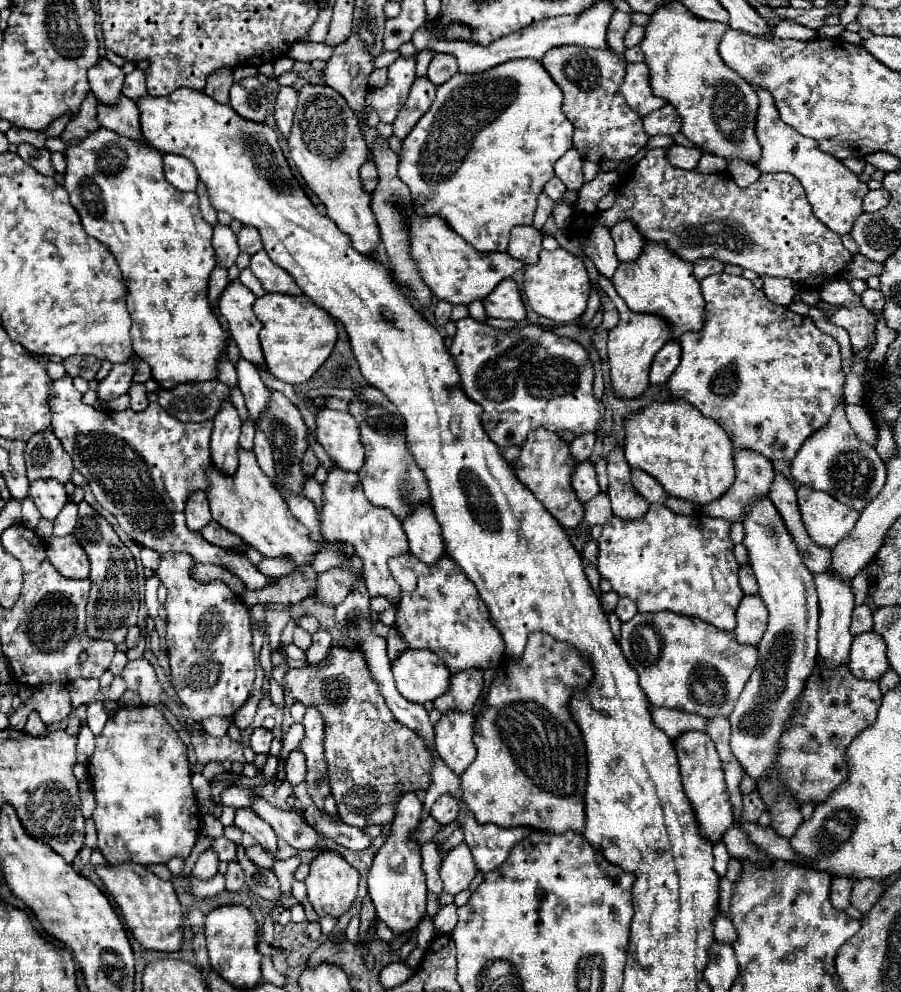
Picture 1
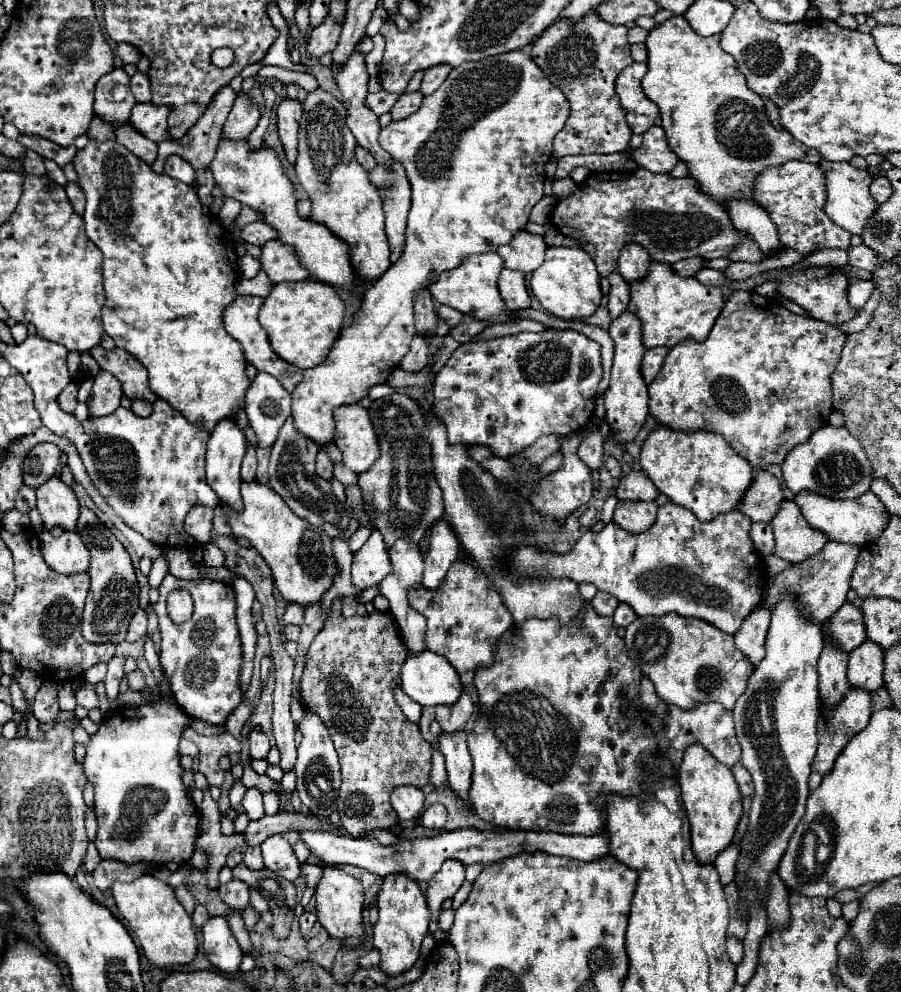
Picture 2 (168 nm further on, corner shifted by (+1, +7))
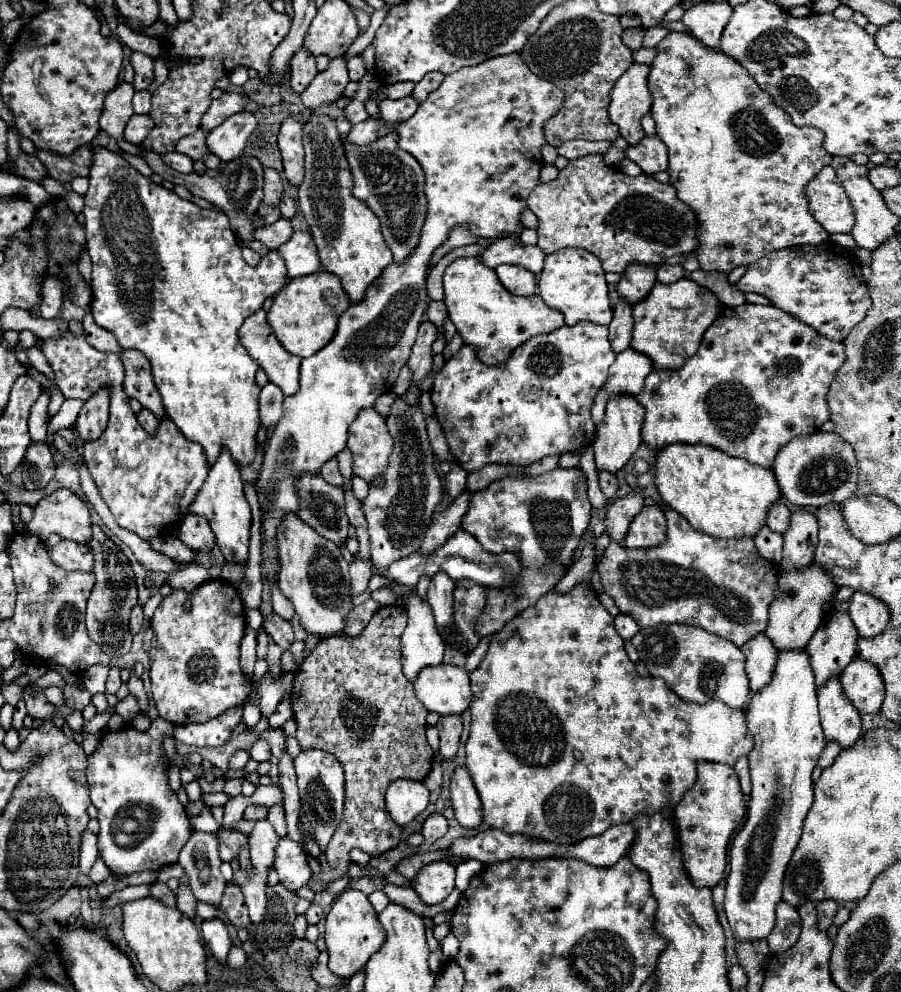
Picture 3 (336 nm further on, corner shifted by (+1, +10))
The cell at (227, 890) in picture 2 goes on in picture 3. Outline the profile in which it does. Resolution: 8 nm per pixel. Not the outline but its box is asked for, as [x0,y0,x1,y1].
[220,883,250,929]

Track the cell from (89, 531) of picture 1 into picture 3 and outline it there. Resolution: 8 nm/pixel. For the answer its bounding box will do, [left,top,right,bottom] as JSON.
[86,525,138,655]

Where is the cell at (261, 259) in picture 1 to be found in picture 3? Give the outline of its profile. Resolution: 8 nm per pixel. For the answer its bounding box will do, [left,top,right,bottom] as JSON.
[278,231,320,279]

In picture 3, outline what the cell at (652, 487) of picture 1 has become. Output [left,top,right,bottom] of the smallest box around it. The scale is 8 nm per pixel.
[606,491,644,543]

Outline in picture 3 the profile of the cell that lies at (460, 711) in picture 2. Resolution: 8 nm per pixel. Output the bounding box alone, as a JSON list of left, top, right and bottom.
[436,715,462,759]

